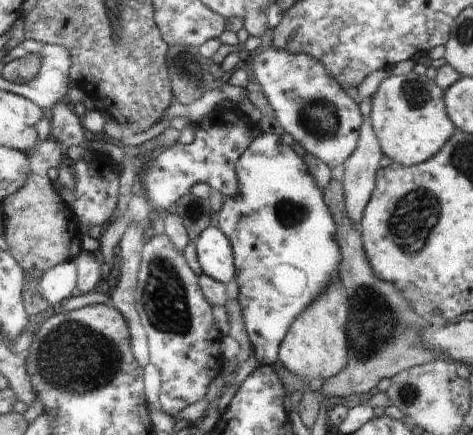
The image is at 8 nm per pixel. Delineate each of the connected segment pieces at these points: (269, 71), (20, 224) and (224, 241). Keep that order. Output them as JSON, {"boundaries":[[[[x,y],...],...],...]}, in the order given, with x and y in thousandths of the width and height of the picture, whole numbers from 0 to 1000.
{"boundaries":[[[[562,108],[537,120],[516,145],[524,147],[533,182],[550,193],[575,244],[584,280],[651,354],[693,377],[704,393],[719,391],[744,363],[755,345],[757,299],[763,299],[770,271],[757,239],[689,166],[672,133]]],[[[87,322],[70,352],[61,352],[63,377],[72,382],[74,393],[68,398],[55,432],[47,432],[42,441],[34,441],[30,451],[17,451],[6,469],[4,492],[8,494],[8,547],[15,554],[23,582],[34,591],[34,598],[42,598],[49,618],[63,630],[57,637],[51,660],[53,676],[51,690],[55,713],[63,726],[80,726],[80,722],[93,722],[108,697],[93,685],[93,676],[87,671],[87,641],[106,625],[108,616],[123,609],[161,598],[169,584],[173,584],[173,524],[169,524],[169,501],[159,483],[127,451],[127,439],[114,437],[116,423],[110,409],[101,405],[101,391],[106,384],[127,382],[131,368],[135,368],[137,352],[131,349],[131,331],[125,322]]],[[[465,517],[438,524],[414,566],[416,589],[436,630],[474,653],[499,644],[503,618],[495,568]]]]}

